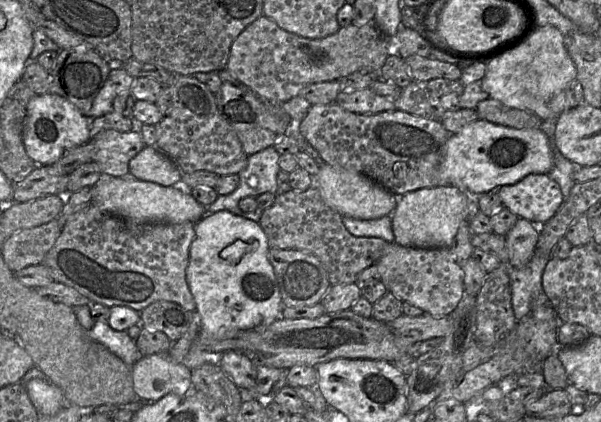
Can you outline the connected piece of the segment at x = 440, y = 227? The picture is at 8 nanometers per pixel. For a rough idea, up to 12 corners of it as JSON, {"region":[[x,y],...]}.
{"region":[[454,186],[397,197],[396,244],[449,247],[466,216]]}

